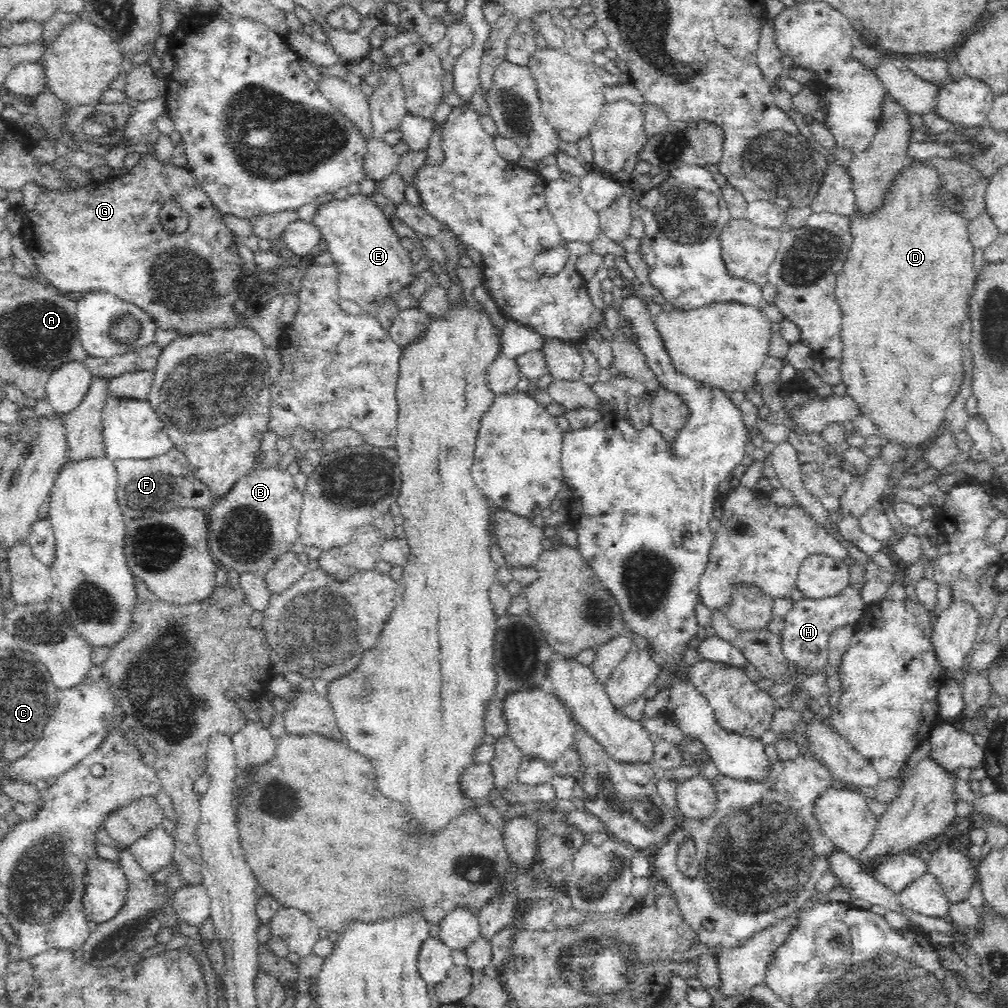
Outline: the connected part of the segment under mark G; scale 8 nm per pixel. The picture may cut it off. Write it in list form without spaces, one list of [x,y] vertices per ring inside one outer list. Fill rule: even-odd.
[[[141,154],[140,161],[134,168],[129,168],[128,174],[118,176],[114,180],[110,179],[108,182],[93,182],[89,186],[95,186],[94,188],[86,186],[76,188],[76,190],[43,190],[37,198],[34,210],[22,215],[21,238],[37,261],[40,273],[44,275],[51,286],[54,284],[60,290],[66,290],[66,292],[110,292],[110,294],[141,308],[156,322],[157,329],[174,330],[174,332],[178,332],[179,337],[210,333],[212,330],[232,330],[232,328],[242,327],[240,318],[243,317],[236,312],[234,304],[240,300],[242,290],[246,288],[244,282],[248,280],[250,273],[244,270],[244,260],[234,246],[235,232],[222,220],[224,218],[222,210],[218,209],[212,199],[200,189],[194,176],[187,169],[179,168],[174,164],[164,165],[158,158],[155,158],[156,156],[157,154]],[[170,199],[176,199],[189,217],[188,228],[180,234],[166,232],[159,221],[159,212],[164,203]]]

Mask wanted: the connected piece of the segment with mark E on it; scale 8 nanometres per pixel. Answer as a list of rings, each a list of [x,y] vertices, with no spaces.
[[[358,193],[346,199],[332,199],[317,206],[312,222],[320,227],[322,238],[328,244],[327,250],[341,268],[340,298],[354,301],[366,312],[374,315],[380,312],[386,298],[400,294],[418,278],[410,252],[402,248],[391,219],[386,218],[373,198]]]

